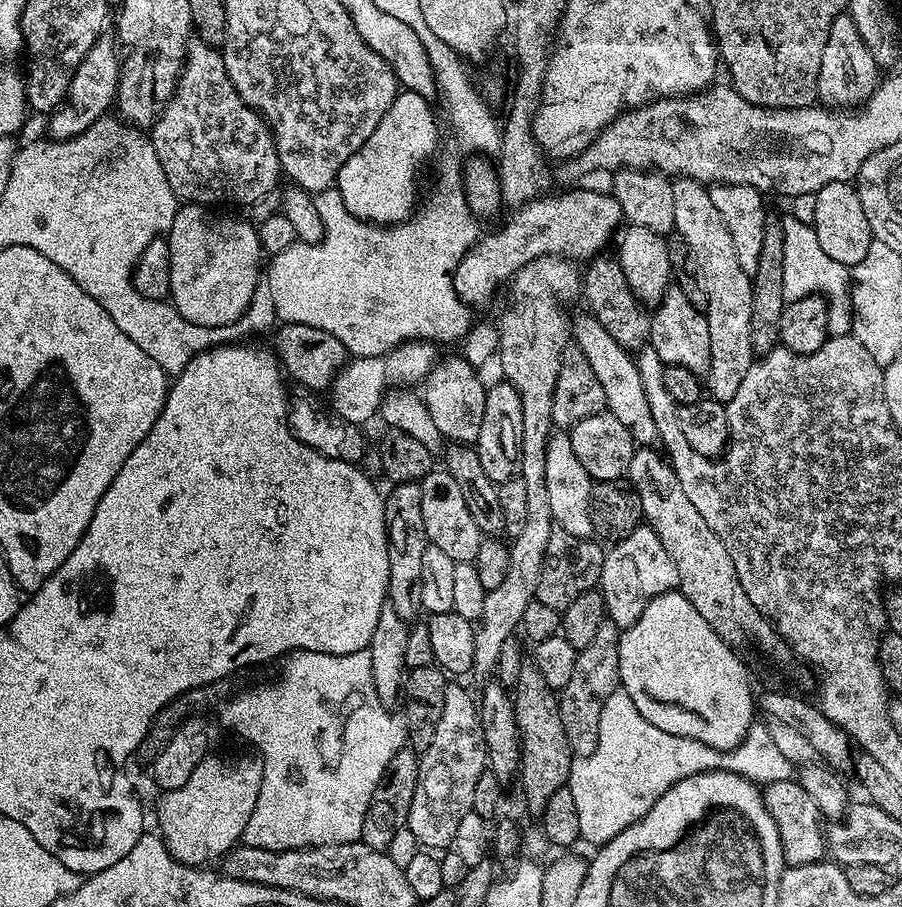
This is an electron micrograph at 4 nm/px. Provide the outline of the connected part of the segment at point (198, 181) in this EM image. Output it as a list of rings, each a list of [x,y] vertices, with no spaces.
[[[196,38],[188,45],[188,54],[184,58],[184,70],[180,74],[180,80],[176,83],[176,92],[168,99],[168,105],[156,118],[155,124],[150,128],[150,139],[154,150],[158,154],[158,162],[162,162],[162,170],[166,174],[166,182],[170,182],[170,190],[174,190],[177,201],[203,204],[205,206],[224,206],[220,204],[256,204],[276,184],[276,179],[281,179],[282,169],[280,159],[276,153],[276,143],[272,140],[271,131],[260,113],[245,104],[236,88],[228,80],[224,57],[213,45],[205,44],[203,40]]]

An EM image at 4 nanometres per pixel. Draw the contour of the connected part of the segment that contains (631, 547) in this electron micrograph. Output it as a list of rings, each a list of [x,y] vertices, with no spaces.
[[[650,527],[633,528],[604,553],[598,591],[604,597],[607,619],[621,630],[629,628],[655,596],[662,592],[671,592],[676,587],[676,564],[670,554],[666,554],[658,534],[654,534]]]

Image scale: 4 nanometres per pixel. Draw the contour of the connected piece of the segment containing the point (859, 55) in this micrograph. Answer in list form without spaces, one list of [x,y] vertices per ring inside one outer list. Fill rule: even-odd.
[[[841,14],[833,18],[831,26],[824,33],[824,39],[820,46],[820,62],[816,66],[816,94],[819,103],[833,110],[851,110],[863,104],[876,89],[878,83],[876,71],[878,71],[876,59],[862,42],[851,16]]]

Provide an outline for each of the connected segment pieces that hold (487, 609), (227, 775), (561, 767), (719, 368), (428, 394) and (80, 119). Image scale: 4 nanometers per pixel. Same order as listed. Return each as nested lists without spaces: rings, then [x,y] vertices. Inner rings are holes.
[[[538,256],[529,260],[512,275],[508,292],[509,304],[496,324],[498,361],[504,371],[503,379],[512,384],[521,400],[521,428],[519,443],[518,476],[526,482],[526,522],[511,541],[508,565],[502,583],[486,592],[486,602],[476,624],[474,638],[475,675],[491,677],[502,654],[502,642],[518,628],[526,606],[536,598],[536,583],[546,554],[546,542],[554,530],[550,502],[546,502],[544,463],[546,446],[553,429],[552,394],[560,369],[560,355],[570,344],[570,319],[560,309],[560,300],[568,300],[580,292],[577,265],[562,256]]]
[[[215,754],[204,756],[202,762],[194,766],[194,774],[190,774],[186,786],[163,793],[165,802],[172,804],[172,812],[161,818],[158,832],[168,853],[178,862],[208,866],[213,863],[211,860],[219,861],[224,853],[241,843],[258,802],[264,769],[259,755],[251,755],[237,760]]]
[[[521,663],[518,678],[510,685],[510,695],[516,728],[520,731],[520,792],[524,795],[529,810],[533,814],[539,814],[543,812],[550,794],[565,787],[574,753],[568,744],[566,730],[562,730],[562,714],[557,693],[542,678],[535,663]]]
[[[687,178],[673,179],[671,185],[672,197],[674,198],[672,226],[675,235],[679,237],[686,249],[691,271],[696,271],[696,284],[700,287],[701,294],[704,295],[702,311],[704,313],[704,321],[708,323],[708,355],[706,357],[708,382],[706,378],[706,388],[707,391],[709,388],[713,392],[709,392],[713,397],[724,398],[733,391],[734,381],[738,376],[738,368],[736,372],[736,355],[740,352],[740,340],[742,344],[746,336],[744,323],[749,314],[749,300],[752,297],[750,276],[749,273],[746,274],[740,269],[740,262],[736,258],[736,250],[734,248],[736,246],[720,215],[714,210],[714,204],[710,202],[708,188],[698,180]]]
[[[463,355],[437,359],[436,365],[422,381],[422,397],[434,424],[441,431],[445,441],[453,444],[475,445],[482,420],[483,400],[486,384],[476,377],[477,369],[465,360]]]
[[[101,35],[100,39],[94,42],[94,46],[86,50],[86,58],[78,62],[78,70],[74,70],[74,78],[70,82],[64,103],[47,117],[47,135],[54,140],[73,140],[80,136],[115,105],[119,81],[120,56],[117,41],[111,35]]]

